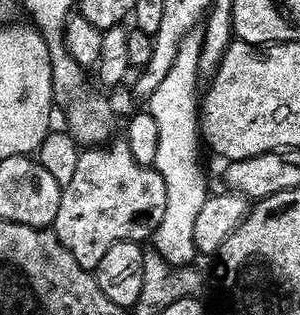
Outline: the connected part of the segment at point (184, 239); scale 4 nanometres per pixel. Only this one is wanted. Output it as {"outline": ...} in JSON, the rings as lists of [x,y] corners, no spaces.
{"outline":[[[196,27],[180,43],[180,51],[176,51],[176,59],[172,59],[172,69],[168,75],[164,75],[160,87],[156,87],[146,102],[146,111],[158,127],[158,144],[152,167],[164,179],[165,185],[164,218],[160,219],[150,241],[154,244],[153,250],[169,265],[189,265],[195,262],[194,257],[197,258],[198,255],[195,247],[196,216],[208,196],[206,181],[198,163],[200,123],[197,93],[201,50],[202,30]]]}

